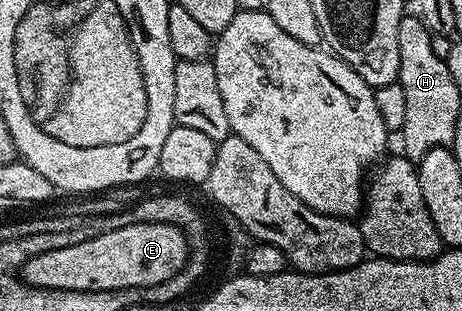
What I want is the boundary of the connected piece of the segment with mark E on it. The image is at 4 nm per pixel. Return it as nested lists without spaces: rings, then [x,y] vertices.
[[[131,224],[112,229],[110,233],[101,233],[89,241],[33,256],[22,265],[19,275],[32,288],[68,292],[120,292],[126,288],[150,288],[179,274],[189,260],[189,249],[184,231],[174,224]]]

